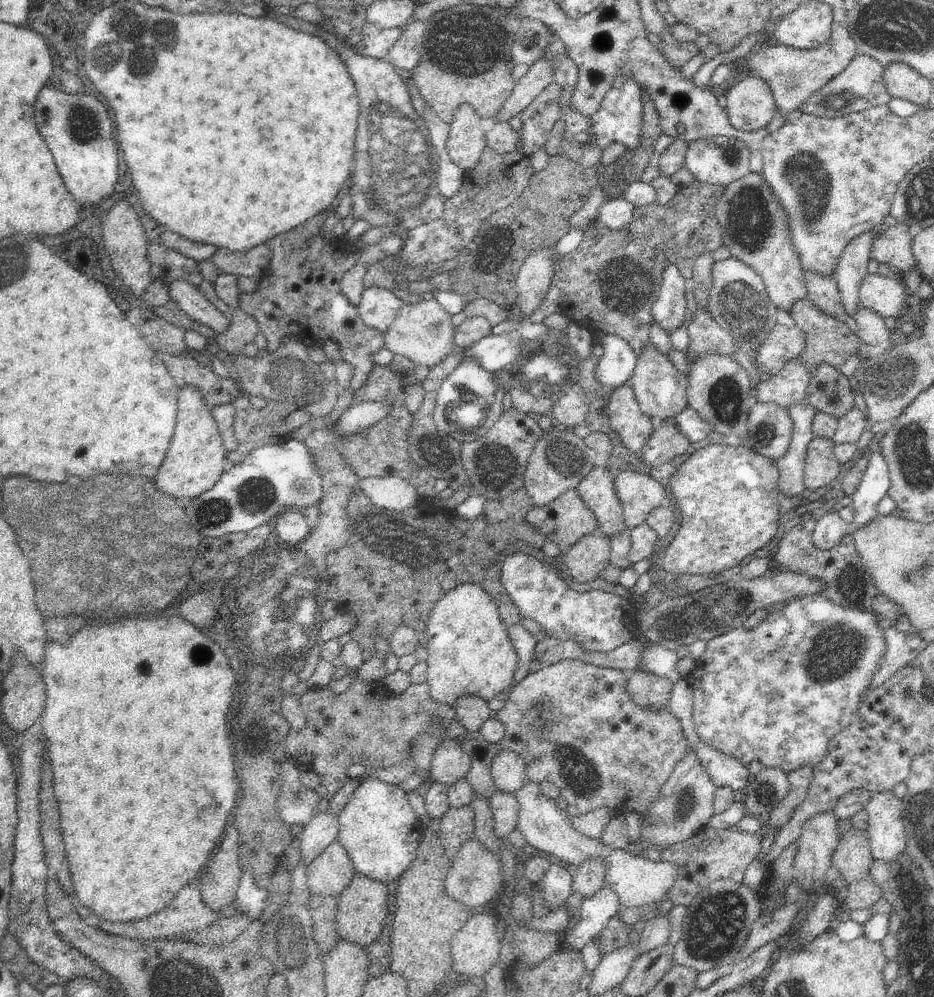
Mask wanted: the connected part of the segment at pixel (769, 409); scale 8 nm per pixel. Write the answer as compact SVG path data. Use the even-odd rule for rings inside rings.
M775 403L756 404L749 410L747 422L750 447L771 460L787 450L793 431L788 409Z

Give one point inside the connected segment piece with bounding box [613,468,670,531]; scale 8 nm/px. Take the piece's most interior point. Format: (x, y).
(638, 494)

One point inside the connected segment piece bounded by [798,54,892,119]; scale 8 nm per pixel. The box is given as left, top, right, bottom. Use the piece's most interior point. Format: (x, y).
(860, 86)

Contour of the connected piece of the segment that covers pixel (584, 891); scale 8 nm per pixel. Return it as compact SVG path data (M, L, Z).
M602 859L584 861L574 876L573 892L579 892L583 899L597 893L606 883L607 868L608 864Z

